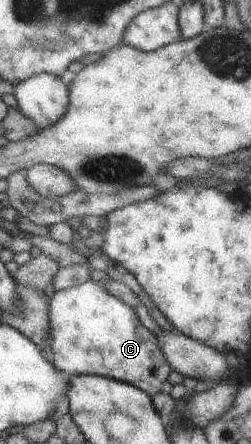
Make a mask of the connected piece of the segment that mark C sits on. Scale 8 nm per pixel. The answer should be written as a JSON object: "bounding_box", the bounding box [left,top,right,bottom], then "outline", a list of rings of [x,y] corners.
{"bounding_box":[47,278,171,397],"outline":[[[89,278],[80,284],[54,291],[52,296],[50,296],[50,300],[47,301],[47,317],[48,332],[50,332],[50,350],[52,351],[50,360],[52,360],[52,365],[58,371],[63,370],[69,375],[96,375],[115,381],[125,382],[126,384],[139,388],[141,391],[149,394],[150,397],[152,397],[156,392],[160,392],[160,385],[166,380],[168,372],[170,372],[171,368],[164,360],[159,346],[155,341],[155,336],[150,331],[148,331],[148,329],[146,329],[140,323],[140,321],[138,321],[138,317],[131,306],[124,304],[120,299],[117,299],[114,295],[111,295],[105,288],[102,288],[100,282],[96,282]]]}

